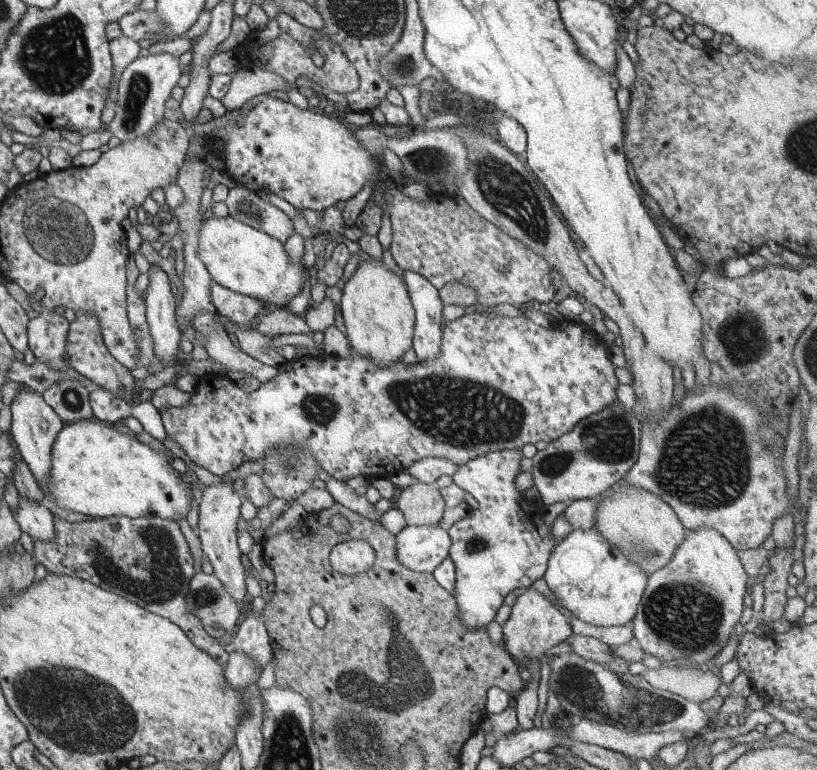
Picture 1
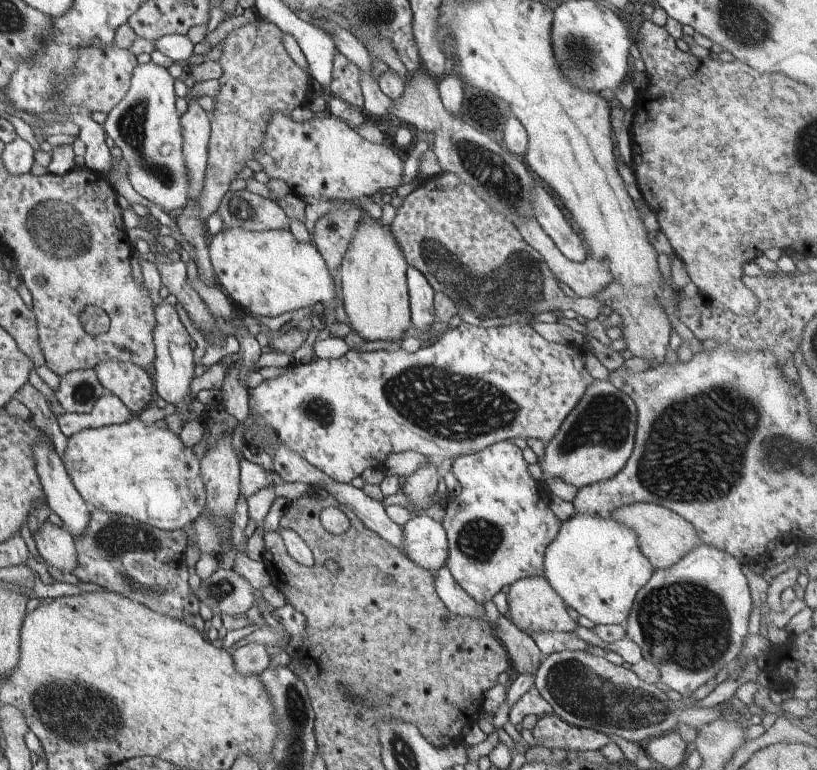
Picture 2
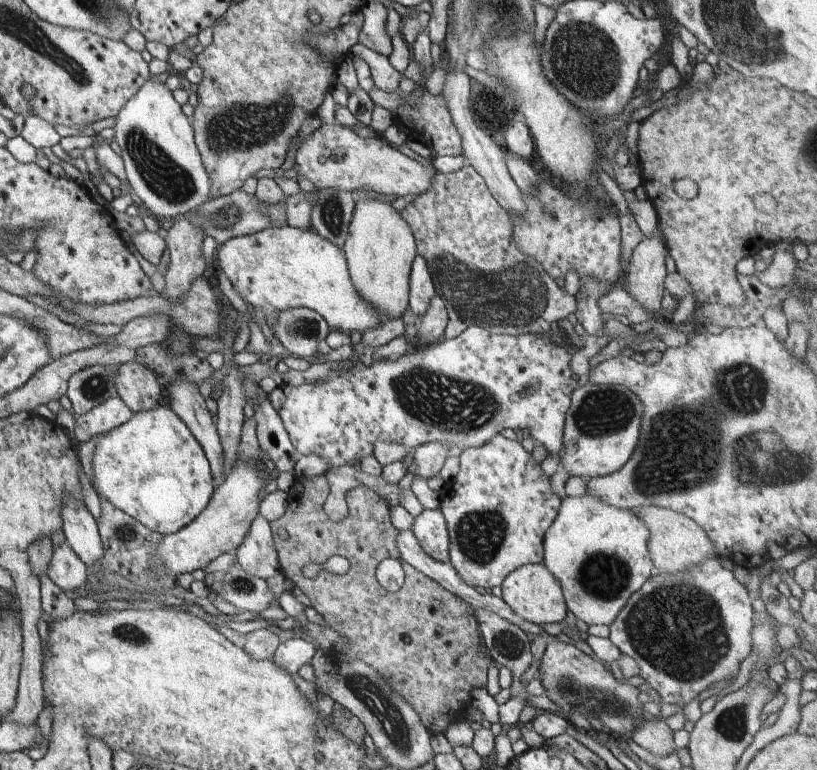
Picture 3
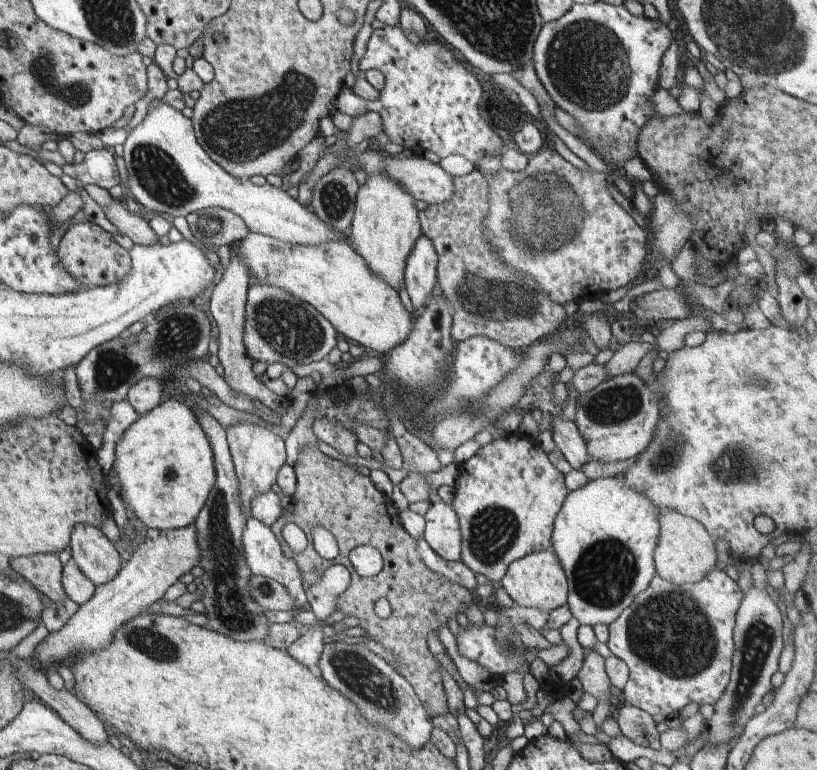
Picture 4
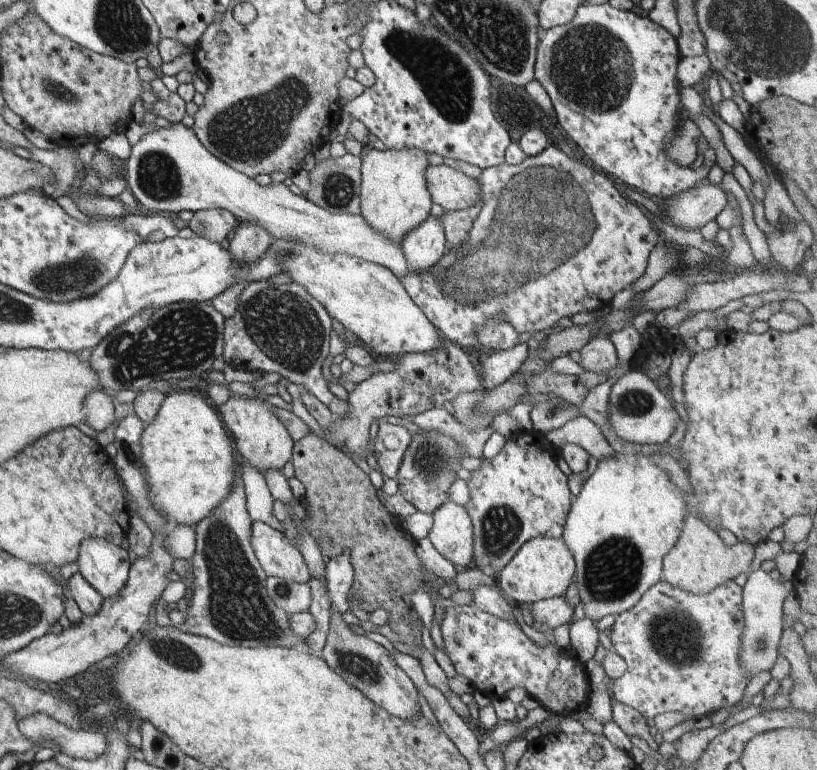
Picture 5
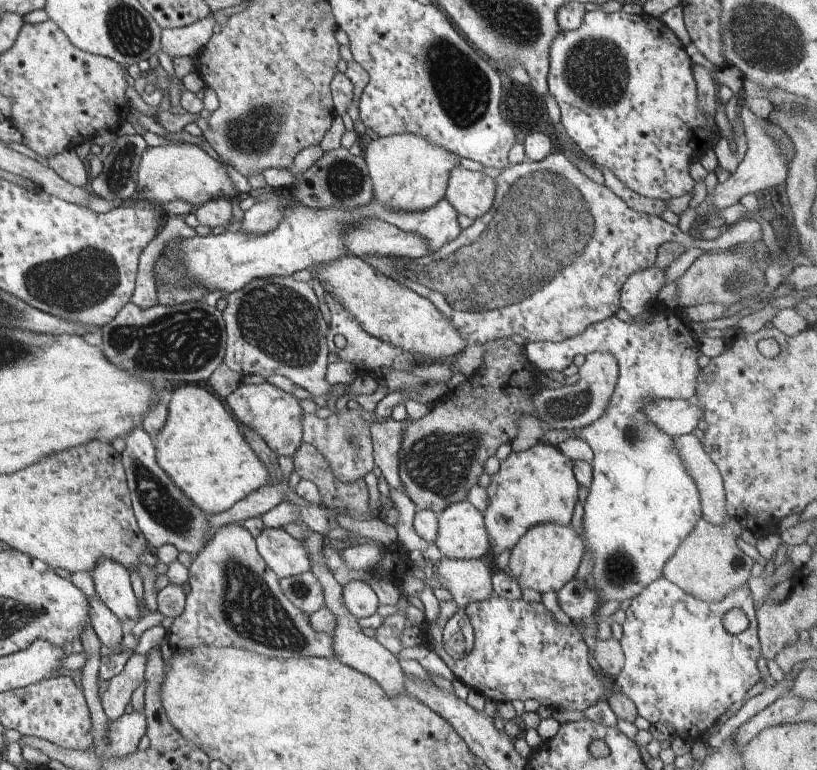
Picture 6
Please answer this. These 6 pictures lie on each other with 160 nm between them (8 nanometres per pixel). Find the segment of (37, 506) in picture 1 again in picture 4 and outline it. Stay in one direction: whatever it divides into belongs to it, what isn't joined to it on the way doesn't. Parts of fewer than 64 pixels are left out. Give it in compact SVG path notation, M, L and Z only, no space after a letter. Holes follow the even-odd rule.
M73 557L63 564L61 579L65 594L79 606L95 593L96 585L80 570Z

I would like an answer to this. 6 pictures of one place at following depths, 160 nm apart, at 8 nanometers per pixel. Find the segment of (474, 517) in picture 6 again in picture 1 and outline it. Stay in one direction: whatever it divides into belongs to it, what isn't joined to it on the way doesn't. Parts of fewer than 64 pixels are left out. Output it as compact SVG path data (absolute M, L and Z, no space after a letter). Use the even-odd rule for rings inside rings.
M407 525L396 535L396 556L402 566L417 573L432 573L449 556L449 532L441 527Z

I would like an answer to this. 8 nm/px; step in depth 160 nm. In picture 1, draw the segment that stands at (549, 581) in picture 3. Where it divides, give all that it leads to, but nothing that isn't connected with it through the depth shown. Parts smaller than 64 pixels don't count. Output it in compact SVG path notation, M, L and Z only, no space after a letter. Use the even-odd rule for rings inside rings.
M532 587L517 598L516 603L511 607L511 615L502 625L504 648L511 654L511 657L522 666L524 661L530 663L537 661L541 664L549 648L564 642L573 633L570 618L562 609L557 610L552 606L550 600Z

